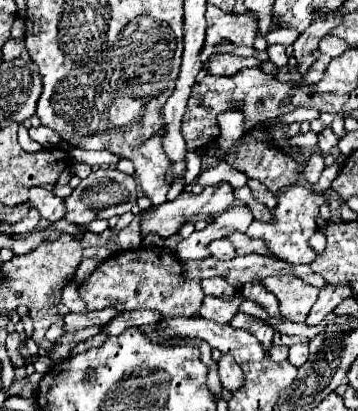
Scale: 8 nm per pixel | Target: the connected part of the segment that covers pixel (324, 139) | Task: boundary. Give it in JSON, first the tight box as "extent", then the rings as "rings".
{"extent":[319,127,337,153],"rings":[[[327,127],[323,133],[319,133],[319,149],[323,151],[323,153],[331,153],[333,151],[333,147],[337,145],[337,135]]]}

